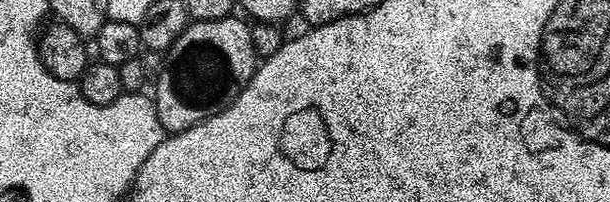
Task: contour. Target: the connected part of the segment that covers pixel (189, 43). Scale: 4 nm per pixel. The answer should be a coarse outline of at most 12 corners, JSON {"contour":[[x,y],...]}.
{"contour":[[237,16],[190,24],[155,81],[162,128],[230,106],[253,75]]}

